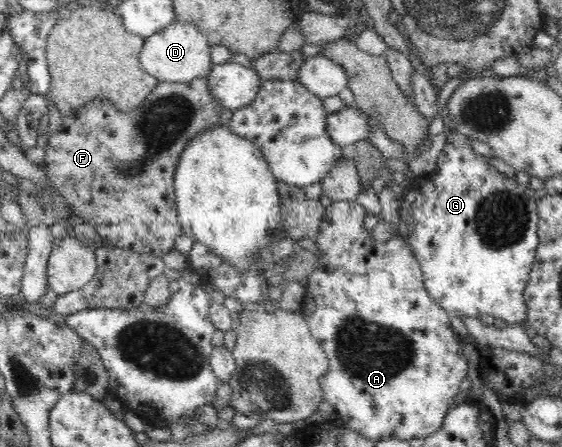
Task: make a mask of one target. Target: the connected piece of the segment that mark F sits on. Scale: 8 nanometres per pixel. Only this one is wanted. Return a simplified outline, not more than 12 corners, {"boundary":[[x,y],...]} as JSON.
{"boundary":[[207,77],[121,112],[62,116],[20,193],[26,228],[67,209],[156,257],[183,234],[178,158],[219,125]]}

